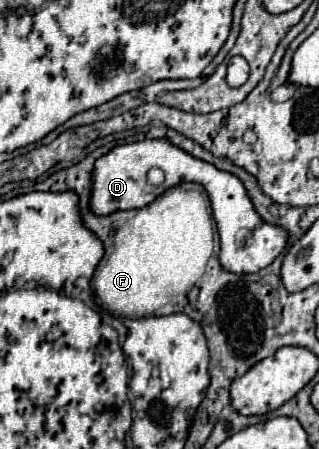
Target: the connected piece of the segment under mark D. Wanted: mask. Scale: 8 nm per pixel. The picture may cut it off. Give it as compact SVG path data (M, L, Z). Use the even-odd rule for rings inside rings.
M141 140L131 142L123 146L115 146L105 156L97 158L93 170L91 170L91 198L89 208L97 216L107 216L117 210L131 210L141 208L153 202L159 194L163 194L167 188L177 186L179 182L197 182L201 184L211 200L213 206L213 218L217 222L219 238L221 238L221 252L219 262L225 270L235 274L251 274L259 272L261 268L269 266L277 254L285 248L285 230L279 226L271 226L263 222L263 218L255 212L243 182L229 174L217 170L213 164L207 164L203 160L197 160L183 152L181 148L173 146L169 140ZM151 168L161 168L165 172L165 182L159 186L151 186L147 182L147 172Z

